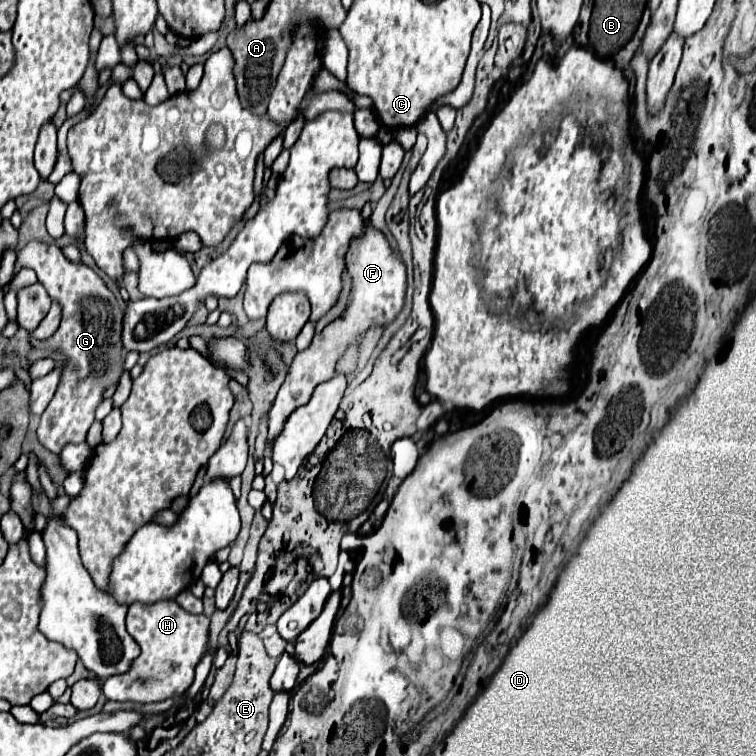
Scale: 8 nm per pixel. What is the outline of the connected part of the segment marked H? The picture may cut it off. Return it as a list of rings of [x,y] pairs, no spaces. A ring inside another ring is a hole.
[[[175,600],[157,602],[157,606],[133,604],[127,612],[127,630],[141,646],[141,654],[123,674],[109,676],[103,682],[107,700],[117,702],[163,702],[181,696],[195,678],[195,668],[209,648],[209,618],[183,610]]]

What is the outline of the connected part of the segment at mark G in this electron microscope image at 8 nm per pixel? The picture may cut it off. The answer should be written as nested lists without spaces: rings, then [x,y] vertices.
[[[29,242],[17,258],[13,277],[23,266],[33,268],[49,296],[61,306],[63,314],[57,332],[49,340],[41,342],[33,336],[29,338],[34,348],[41,349],[43,346],[53,352],[61,350],[67,356],[67,362],[61,364],[61,378],[55,396],[41,414],[41,424],[37,430],[39,442],[59,454],[67,444],[79,444],[85,440],[87,430],[95,420],[95,410],[103,402],[105,388],[117,384],[123,374],[123,310],[103,278],[99,278],[93,268],[67,260],[59,246]]]

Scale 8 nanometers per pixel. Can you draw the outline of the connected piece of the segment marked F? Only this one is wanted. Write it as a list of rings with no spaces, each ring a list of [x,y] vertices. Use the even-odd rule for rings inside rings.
[[[365,222],[365,230],[359,238],[355,238],[345,255],[346,271],[351,276],[351,292],[349,302],[343,312],[343,316],[329,322],[319,334],[315,334],[311,346],[303,352],[297,352],[297,356],[291,362],[289,374],[269,410],[269,446],[271,440],[279,434],[285,418],[291,414],[295,406],[303,406],[313,390],[335,376],[335,366],[341,360],[341,356],[347,352],[347,348],[367,334],[375,326],[389,326],[397,314],[401,312],[405,304],[405,292],[407,292],[407,268],[401,260],[401,254],[397,248],[391,248],[387,236],[377,230],[371,222]]]

